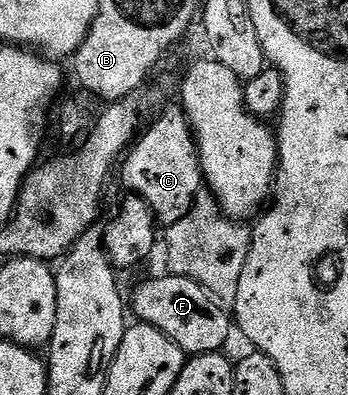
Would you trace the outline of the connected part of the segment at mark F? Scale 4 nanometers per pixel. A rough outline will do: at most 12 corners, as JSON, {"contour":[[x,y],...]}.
{"contour":[[183,276],[135,290],[133,315],[190,356],[222,352],[227,309]]}

